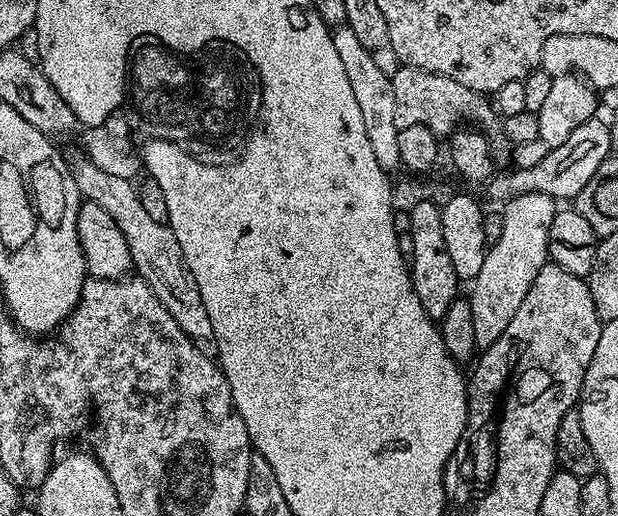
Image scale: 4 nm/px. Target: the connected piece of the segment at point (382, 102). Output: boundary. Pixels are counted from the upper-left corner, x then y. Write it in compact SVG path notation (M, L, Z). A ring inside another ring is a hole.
M342 26L333 32L335 50L343 62L343 70L347 70L347 78L351 82L351 90L355 93L355 102L359 102L359 111L363 113L363 127L367 130L367 138L371 141L371 151L375 154L375 162L387 170L396 169L401 163L399 158L399 134L401 129L395 122L395 90L393 78L383 74L375 58L367 54L366 48L359 43L355 30Z

